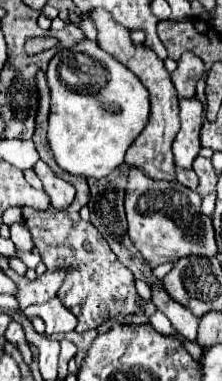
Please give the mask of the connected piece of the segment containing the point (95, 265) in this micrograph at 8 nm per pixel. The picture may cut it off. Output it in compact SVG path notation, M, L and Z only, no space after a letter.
M44 72L36 74L36 88L38 88L38 116L36 116L36 132L32 136L36 150L40 154L40 160L44 160L56 174L60 174L62 180L70 182L76 188L76 198L70 204L70 208L56 212L54 208L48 208L46 212L34 212L32 208L22 208L24 222L32 232L34 246L38 248L42 262L46 264L46 270L64 270L66 278L64 284L58 290L58 298L62 304L78 318L76 332L84 332L90 328L98 328L100 324L108 320L122 320L124 316L132 314L154 314L156 308L152 302L142 300L134 288L134 276L132 272L114 256L104 236L90 224L80 218L80 208L88 204L90 190L86 184L86 178L74 176L66 170L62 170L50 152L48 140L46 140L46 118L48 118L48 104L50 104L50 92L46 86Z

